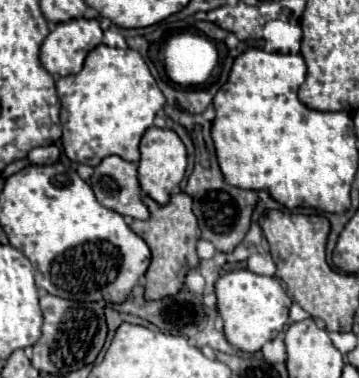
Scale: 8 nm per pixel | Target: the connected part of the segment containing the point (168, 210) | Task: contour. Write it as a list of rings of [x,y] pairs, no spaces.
[[[176,193],[170,197],[170,203],[158,205],[148,195],[142,197],[146,207],[150,209],[148,221],[134,221],[132,231],[140,235],[150,251],[152,251],[152,263],[146,271],[146,299],[162,299],[168,295],[176,295],[184,287],[184,277],[190,269],[198,267],[200,259],[196,255],[196,243],[198,243],[198,219],[192,213],[192,197],[186,193]]]

